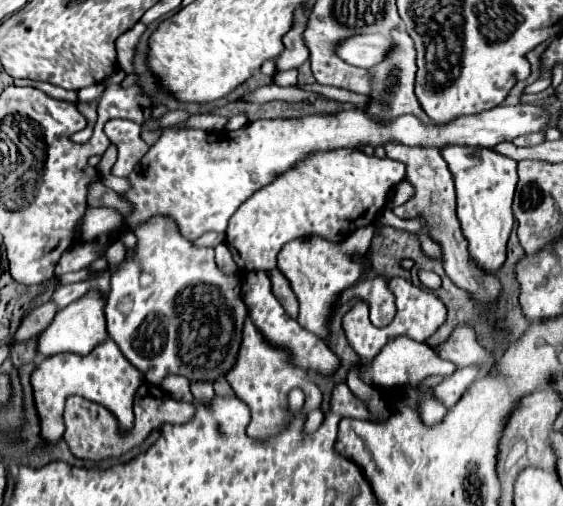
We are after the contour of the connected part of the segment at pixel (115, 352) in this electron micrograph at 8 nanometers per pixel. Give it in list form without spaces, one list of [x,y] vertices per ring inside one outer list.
[[[107,339],[103,341],[101,345],[97,345],[89,355],[75,355],[75,353],[61,353],[61,355],[55,355],[55,357],[45,357],[31,373],[31,387],[33,387],[33,399],[35,399],[35,409],[37,409],[37,415],[39,415],[39,421],[41,421],[41,439],[47,441],[47,443],[57,443],[63,439],[63,433],[65,433],[65,427],[61,427],[63,423],[63,405],[65,405],[65,399],[69,395],[79,395],[79,397],[89,397],[89,401],[95,401],[103,407],[107,407],[109,411],[119,411],[121,413],[121,427],[127,429],[131,427],[133,423],[133,411],[131,411],[131,405],[133,405],[133,395],[135,391],[139,389],[139,383],[143,381],[143,375],[141,371],[137,371],[125,357],[123,353],[119,351],[119,347],[115,345],[115,341]]]

